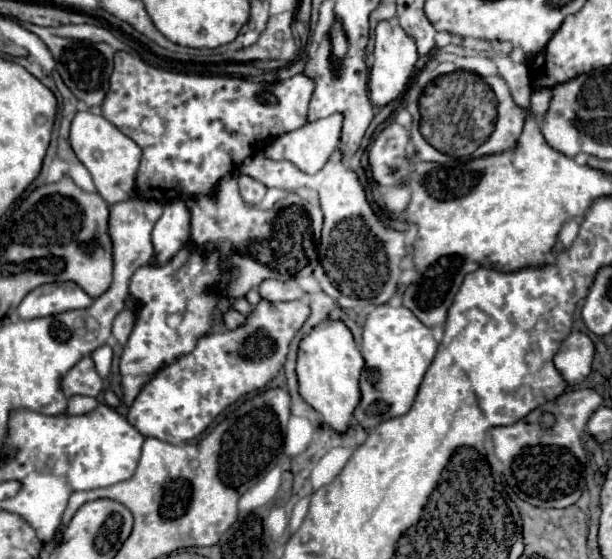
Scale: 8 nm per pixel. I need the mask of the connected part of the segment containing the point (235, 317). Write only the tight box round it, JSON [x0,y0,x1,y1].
[224,310,246,330]

